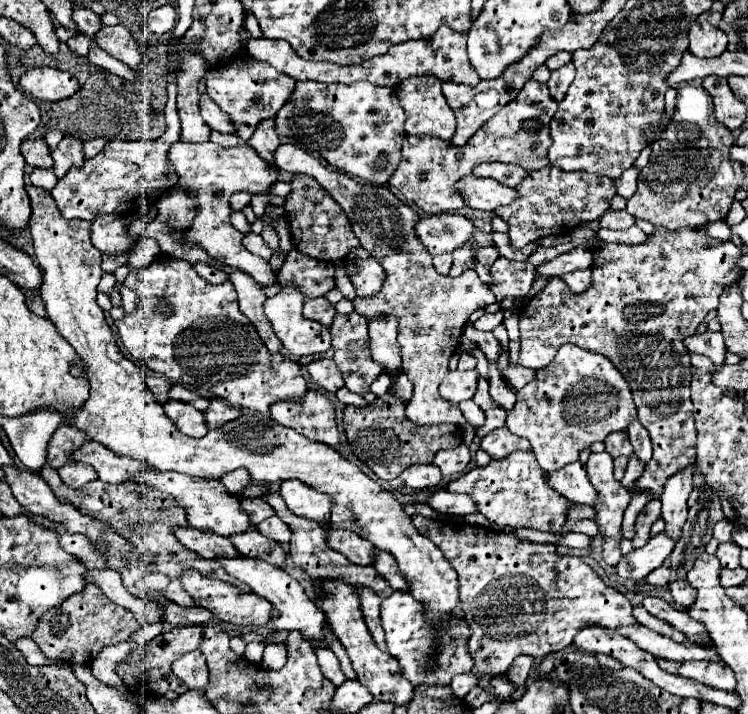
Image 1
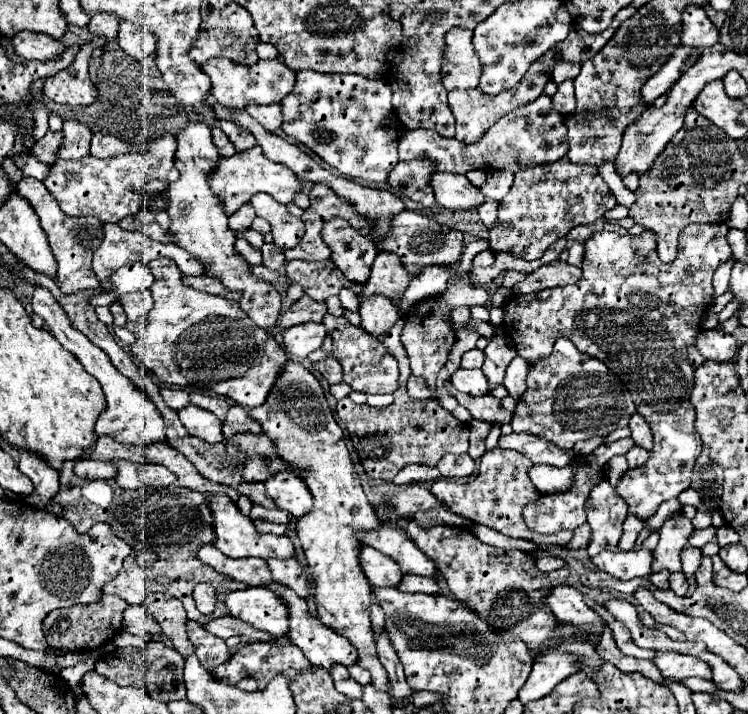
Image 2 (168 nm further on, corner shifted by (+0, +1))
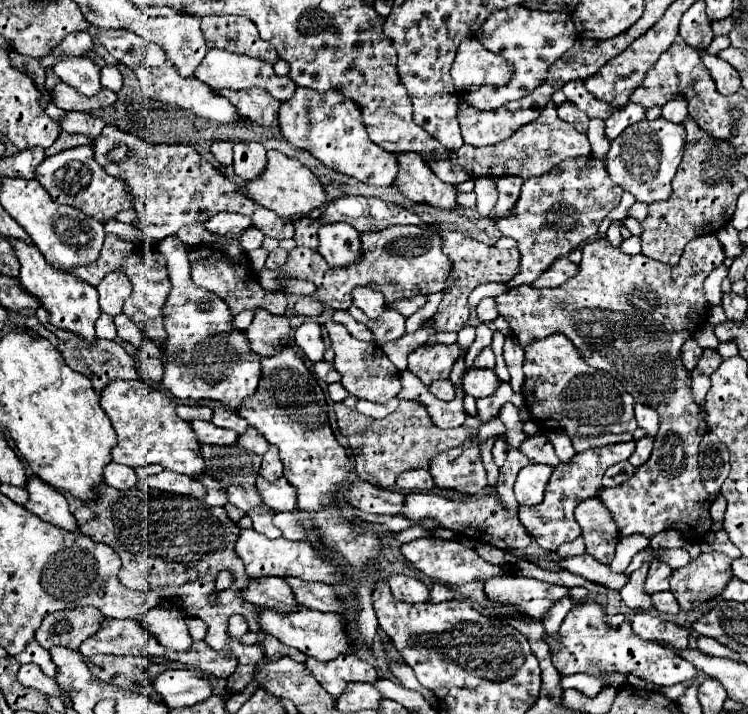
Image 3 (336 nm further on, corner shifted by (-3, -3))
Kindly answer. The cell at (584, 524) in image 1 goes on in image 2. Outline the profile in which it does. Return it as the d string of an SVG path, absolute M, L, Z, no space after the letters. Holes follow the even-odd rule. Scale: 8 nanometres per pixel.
M583 524L573 530L573 538L567 544L567 548L587 548L589 542L591 542L591 528L589 524Z

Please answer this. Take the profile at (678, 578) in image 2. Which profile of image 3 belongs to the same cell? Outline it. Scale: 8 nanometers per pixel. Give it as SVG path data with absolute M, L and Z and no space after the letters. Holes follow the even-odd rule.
M720 552L700 554L688 566L670 576L670 590L684 612L696 610L702 602L718 598L732 580L732 558Z

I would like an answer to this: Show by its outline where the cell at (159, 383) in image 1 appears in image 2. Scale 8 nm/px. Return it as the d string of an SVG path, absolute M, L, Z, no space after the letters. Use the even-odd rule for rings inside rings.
M161 388L161 396L167 402L167 406L173 410L179 410L189 404L189 394L181 388Z

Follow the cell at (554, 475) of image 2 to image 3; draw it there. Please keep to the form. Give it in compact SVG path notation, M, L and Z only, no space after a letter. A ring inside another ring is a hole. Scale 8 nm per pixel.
M528 464L520 470L518 478L516 478L516 498L520 504L526 506L534 506L540 504L544 498L544 488L550 480L552 468L548 468L546 464Z

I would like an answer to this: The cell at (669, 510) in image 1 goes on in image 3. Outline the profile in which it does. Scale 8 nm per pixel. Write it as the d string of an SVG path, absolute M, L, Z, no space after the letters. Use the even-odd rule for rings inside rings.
M654 560L650 564L650 570L648 570L644 592L648 592L652 596L656 592L668 590L668 578L670 578L670 574L672 574L672 568L668 568L668 564Z

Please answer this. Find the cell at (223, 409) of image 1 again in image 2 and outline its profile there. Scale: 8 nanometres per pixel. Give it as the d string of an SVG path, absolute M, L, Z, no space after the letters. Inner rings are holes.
M233 404L229 406L229 412L227 412L227 418L223 422L223 436L229 438L231 434L235 432L261 432L261 428L257 428L257 422L247 414L245 408Z

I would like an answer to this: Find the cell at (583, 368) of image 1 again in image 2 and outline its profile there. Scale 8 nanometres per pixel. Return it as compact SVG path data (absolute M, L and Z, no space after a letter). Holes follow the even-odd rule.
M557 338L553 352L531 364L527 390L517 402L511 418L513 432L531 432L569 452L575 442L591 436L607 436L617 428L625 428L635 414L629 390L609 372L609 368L583 352L577 352L569 338Z

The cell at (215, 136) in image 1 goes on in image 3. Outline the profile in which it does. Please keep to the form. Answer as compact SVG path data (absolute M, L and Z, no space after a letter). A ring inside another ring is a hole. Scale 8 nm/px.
M214 142L210 152L220 166L224 166L224 168L232 166L232 142Z

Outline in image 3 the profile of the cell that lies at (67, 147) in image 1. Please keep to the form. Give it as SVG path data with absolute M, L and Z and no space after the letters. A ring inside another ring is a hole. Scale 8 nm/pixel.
M66 112L64 120L60 122L64 132L70 134L86 134L86 136L100 136L102 128L106 126L104 120L92 116L92 114L84 114L84 112Z

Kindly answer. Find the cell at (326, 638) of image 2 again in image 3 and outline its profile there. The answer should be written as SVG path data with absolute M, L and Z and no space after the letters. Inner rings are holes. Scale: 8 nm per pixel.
M342 654L332 662L318 662L314 658L308 658L306 668L334 698L338 698L346 690L346 684L350 682L372 684L376 678L380 678L376 668L372 668L368 662L360 660L354 654Z

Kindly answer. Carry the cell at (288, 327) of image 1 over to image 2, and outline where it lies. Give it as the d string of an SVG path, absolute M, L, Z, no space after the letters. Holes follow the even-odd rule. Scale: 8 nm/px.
M297 324L283 330L283 346L295 358L307 358L313 350L321 348L327 330L323 324Z

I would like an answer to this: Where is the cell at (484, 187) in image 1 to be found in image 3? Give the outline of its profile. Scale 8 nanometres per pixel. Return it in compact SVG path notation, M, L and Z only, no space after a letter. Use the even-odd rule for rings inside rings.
M404 152L404 154L396 154L398 160L398 176L394 180L394 186L410 200L414 202L428 202L430 206L438 206L438 208L458 208L456 202L456 188L452 184L446 184L442 180L436 180L434 172L424 164L424 160L414 154L414 152Z

